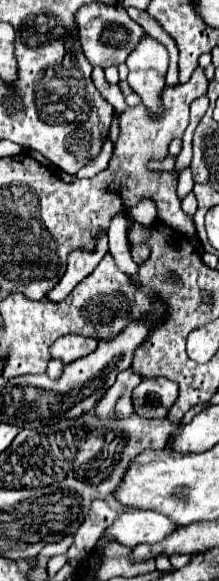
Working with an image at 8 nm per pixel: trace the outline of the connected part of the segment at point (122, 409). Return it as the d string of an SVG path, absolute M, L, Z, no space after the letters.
M126 369L118 375L116 383L108 389L104 399L94 407L96 415L132 415L132 389L142 381L142 375Z

